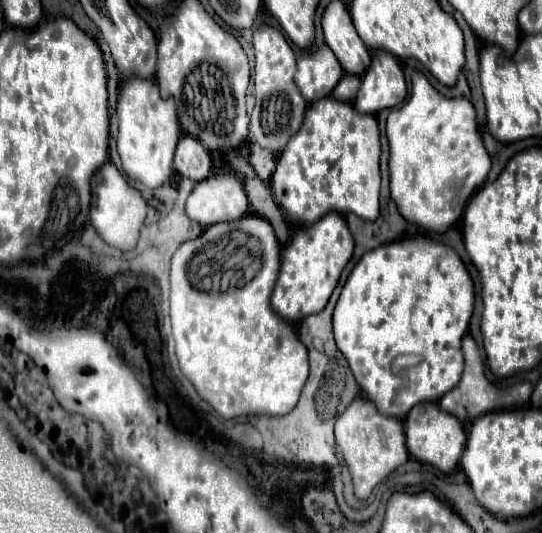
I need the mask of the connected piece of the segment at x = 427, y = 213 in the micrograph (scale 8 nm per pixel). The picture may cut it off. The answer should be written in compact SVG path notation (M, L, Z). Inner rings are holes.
M415 73L411 97L393 107L387 117L385 135L389 145L389 195L397 205L397 211L409 223L415 223L421 229L445 233L461 219L469 197L483 185L491 169L491 159L477 131L475 109L471 101L465 97L445 99L431 87L429 79L423 73Z

